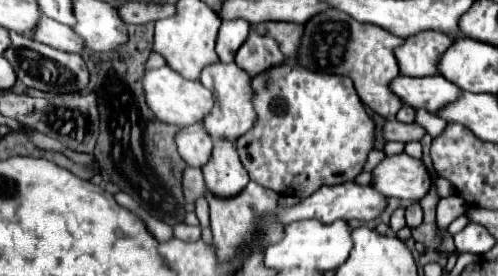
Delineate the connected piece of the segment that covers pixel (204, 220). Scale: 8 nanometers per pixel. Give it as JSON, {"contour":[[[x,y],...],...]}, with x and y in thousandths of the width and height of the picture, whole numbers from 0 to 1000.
{"contour":[[[400,717],[400,725],[392,732],[392,775],[396,775],[404,819],[416,826],[416,819],[420,819],[420,739],[416,739],[412,717]]]}

